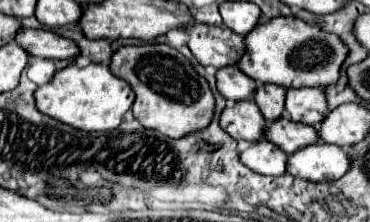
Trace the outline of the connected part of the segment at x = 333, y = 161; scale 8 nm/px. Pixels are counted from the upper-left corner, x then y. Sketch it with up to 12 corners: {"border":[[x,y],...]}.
{"border":[[320,142],[296,150],[288,172],[332,182],[350,170],[346,150]]}

